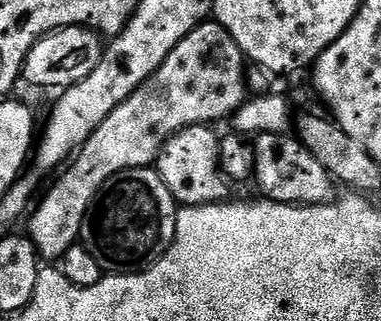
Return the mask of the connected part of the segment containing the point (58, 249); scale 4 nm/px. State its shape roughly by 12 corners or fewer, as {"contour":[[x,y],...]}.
{"contour":[[200,23],[91,133],[28,216],[45,261],[113,175],[247,102],[247,60]]}

